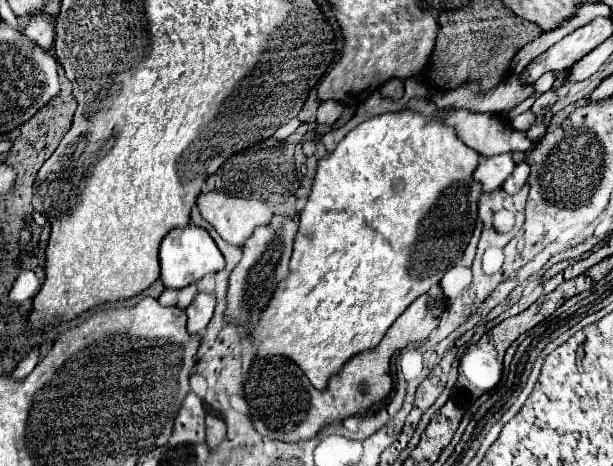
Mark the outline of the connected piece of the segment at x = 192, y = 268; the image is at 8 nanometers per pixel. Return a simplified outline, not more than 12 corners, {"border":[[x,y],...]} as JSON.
{"border":[[204,228],[172,230],[160,244],[164,288],[224,268]]}

